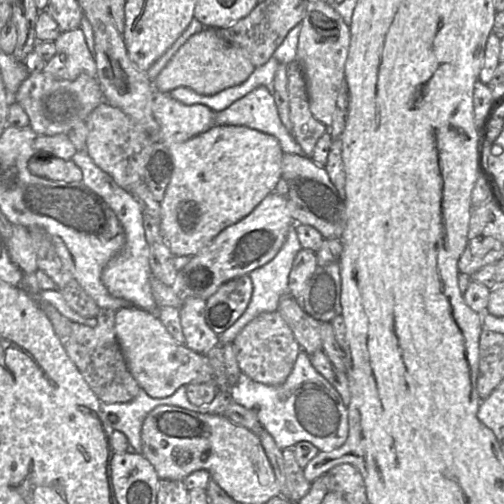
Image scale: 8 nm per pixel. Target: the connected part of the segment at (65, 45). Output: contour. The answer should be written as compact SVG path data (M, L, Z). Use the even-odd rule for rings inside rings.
M76 28L62 32L54 41L57 53L65 57L66 70L63 80L75 80L80 75L97 76L96 62L90 53L83 31Z

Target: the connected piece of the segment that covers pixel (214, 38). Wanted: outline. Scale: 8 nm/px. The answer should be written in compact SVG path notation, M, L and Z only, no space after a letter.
M205 28L191 36L159 73L153 86L155 90L169 93L178 87L186 87L201 95L214 95L224 89L237 86L246 81L255 70L248 54L240 47L222 38L217 29Z

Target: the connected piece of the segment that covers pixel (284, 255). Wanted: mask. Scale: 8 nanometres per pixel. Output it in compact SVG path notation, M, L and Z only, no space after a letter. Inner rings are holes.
M292 225L287 233L284 244L275 257L265 265L256 268L248 274L253 284L253 292L249 305L240 318L230 328L219 335L219 345L223 346L233 343L243 328L260 314L277 311L280 299L288 294L289 274L294 258L301 248L302 246L296 233L295 225Z

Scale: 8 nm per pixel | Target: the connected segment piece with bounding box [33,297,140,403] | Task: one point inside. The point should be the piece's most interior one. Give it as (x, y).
(95, 351)

